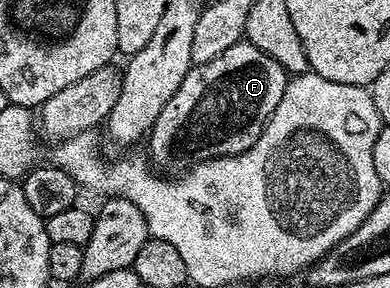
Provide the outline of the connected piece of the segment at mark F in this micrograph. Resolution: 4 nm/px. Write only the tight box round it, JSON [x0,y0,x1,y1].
[149,39,289,171]

